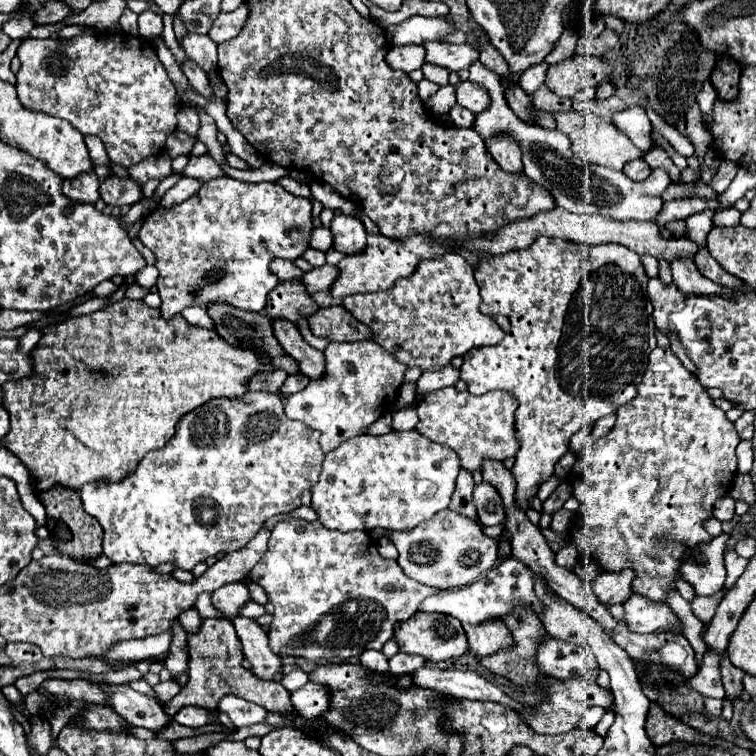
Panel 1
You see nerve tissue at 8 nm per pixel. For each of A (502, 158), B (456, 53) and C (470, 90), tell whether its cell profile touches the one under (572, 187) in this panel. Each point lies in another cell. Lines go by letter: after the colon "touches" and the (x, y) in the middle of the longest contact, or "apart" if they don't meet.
A: touches (514, 139)
B: touches (472, 62)
C: touches (488, 92)

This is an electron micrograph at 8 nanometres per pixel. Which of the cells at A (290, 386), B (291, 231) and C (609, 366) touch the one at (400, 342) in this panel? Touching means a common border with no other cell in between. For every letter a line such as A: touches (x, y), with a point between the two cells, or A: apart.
A: apart
B: apart
C: touches (480, 296)

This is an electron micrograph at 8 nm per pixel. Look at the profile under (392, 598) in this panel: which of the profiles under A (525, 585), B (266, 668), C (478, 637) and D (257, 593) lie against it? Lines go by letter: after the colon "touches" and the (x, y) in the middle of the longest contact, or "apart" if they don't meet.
A: touches (426, 597)
B: touches (269, 647)
C: apart
D: touches (259, 585)

